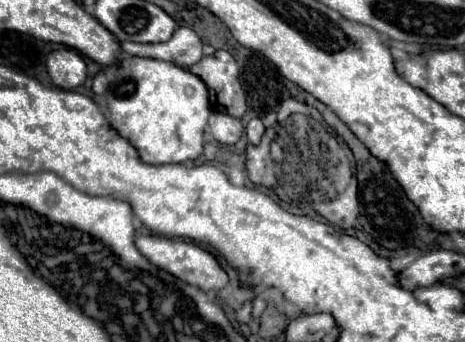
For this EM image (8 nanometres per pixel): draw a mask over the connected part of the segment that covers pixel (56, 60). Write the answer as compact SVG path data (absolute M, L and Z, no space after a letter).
M56 49L48 55L46 68L52 83L60 89L74 89L86 81L86 63L74 49Z

